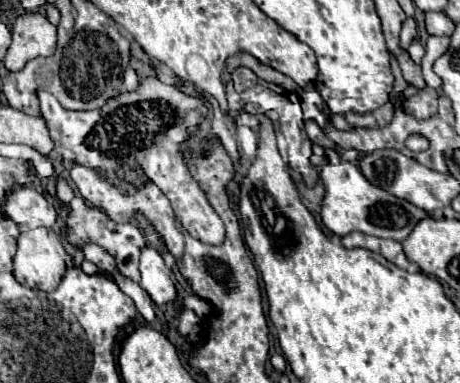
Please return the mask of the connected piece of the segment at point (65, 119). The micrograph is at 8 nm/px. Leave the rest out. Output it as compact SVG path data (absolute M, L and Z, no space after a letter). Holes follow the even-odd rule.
M157 77L143 79L135 93L119 93L109 99L109 115L105 109L67 111L51 93L39 91L35 95L39 97L41 117L47 123L55 151L65 161L101 169L111 179L129 183L135 183L135 177L145 175L171 201L177 221L189 231L191 237L209 245L223 243L225 225L205 199L205 193L199 189L197 181L191 179L181 155L183 141L195 135L207 115L207 105L201 97L187 95L177 87L161 83ZM135 169L141 169L141 173L135 173Z

